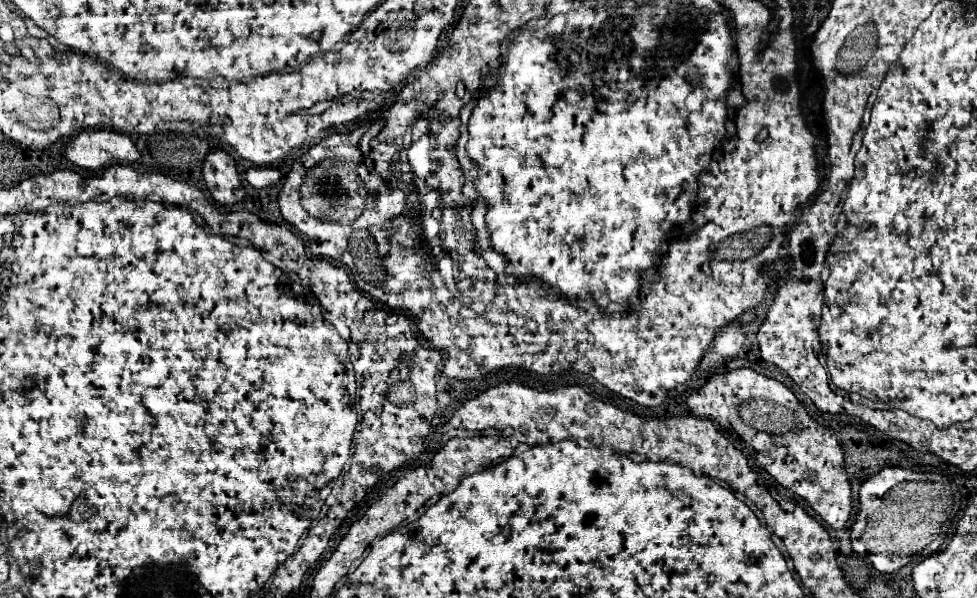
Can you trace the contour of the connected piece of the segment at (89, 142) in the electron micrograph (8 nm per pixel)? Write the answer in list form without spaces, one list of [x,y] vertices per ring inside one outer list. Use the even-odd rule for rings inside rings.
[[[90,130],[80,132],[64,150],[64,156],[84,168],[84,170],[102,170],[114,162],[136,162],[140,152],[126,134],[112,130]]]

